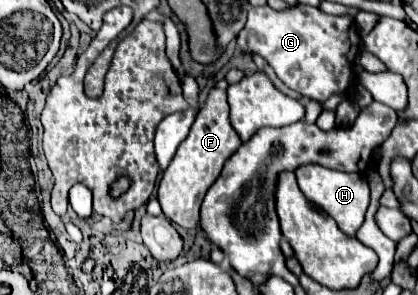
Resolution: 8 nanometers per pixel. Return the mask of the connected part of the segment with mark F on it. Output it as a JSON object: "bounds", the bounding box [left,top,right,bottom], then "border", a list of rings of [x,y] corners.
{"bounds":[158,88,242,230],"border":[[[212,88],[204,108],[198,112],[198,116],[190,128],[188,138],[180,144],[168,170],[160,176],[160,186],[158,186],[160,206],[162,206],[164,214],[172,220],[172,224],[182,226],[186,230],[192,230],[198,226],[200,204],[202,204],[206,190],[218,178],[228,156],[232,156],[238,150],[238,146],[242,144],[240,136],[236,134],[236,130],[230,124],[228,110],[230,110],[230,106],[226,100],[226,90]]]}

